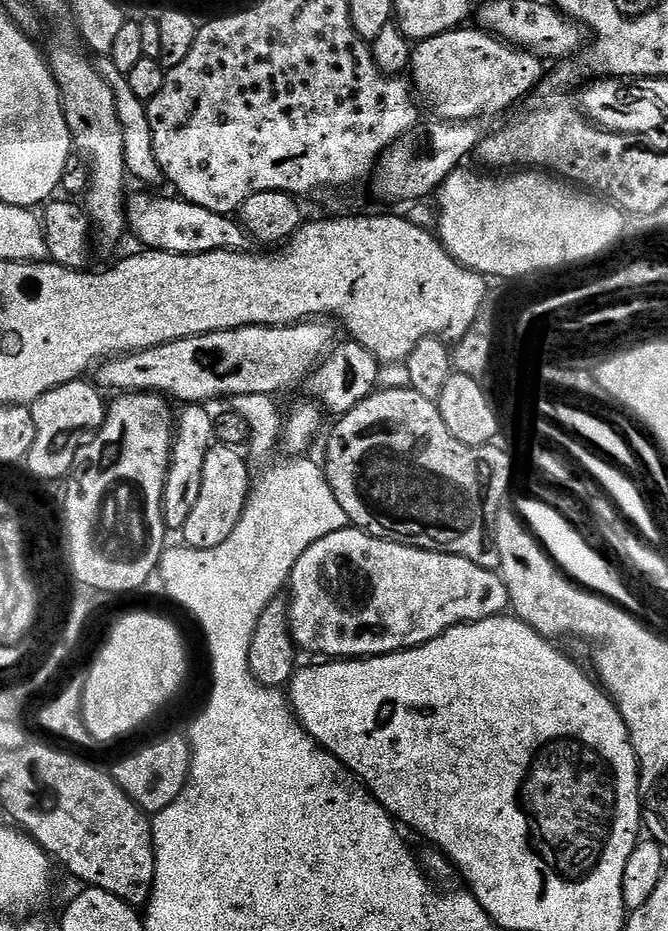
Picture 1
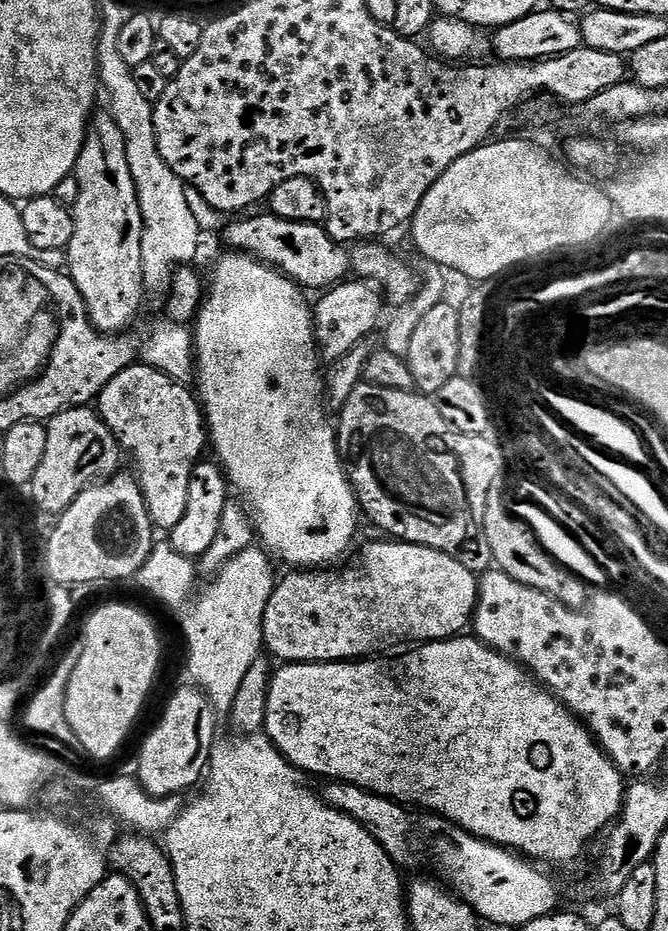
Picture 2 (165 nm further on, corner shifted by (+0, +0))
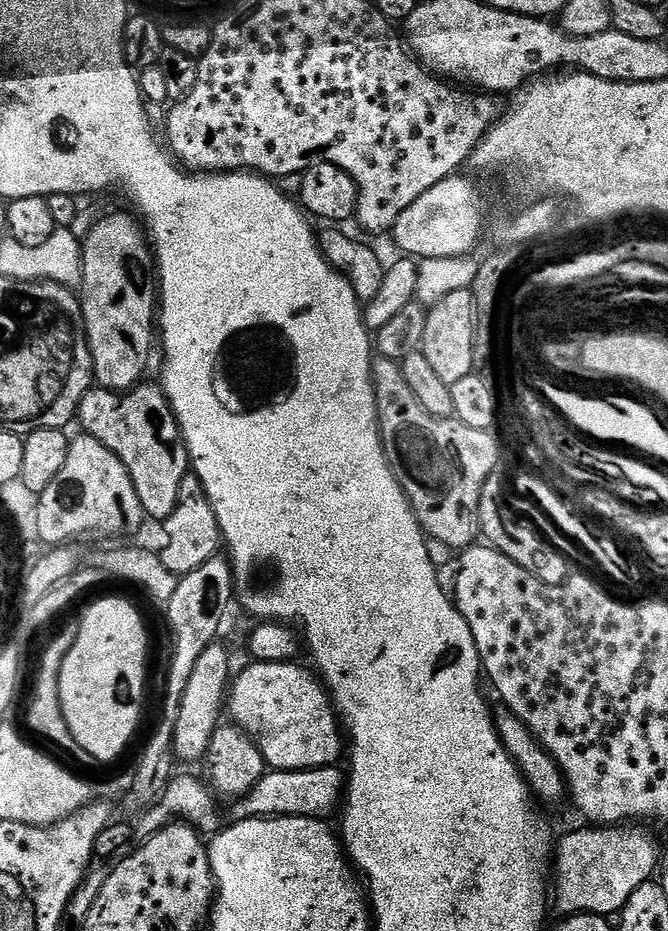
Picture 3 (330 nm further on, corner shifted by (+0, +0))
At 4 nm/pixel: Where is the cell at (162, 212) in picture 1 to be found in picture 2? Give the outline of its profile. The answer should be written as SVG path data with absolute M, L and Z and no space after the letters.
M271 214L232 218L224 228L224 240L229 249L251 254L277 268L289 276L295 284L305 290L335 288L349 275L350 252L345 245L333 238L324 224L310 222L290 222Z

